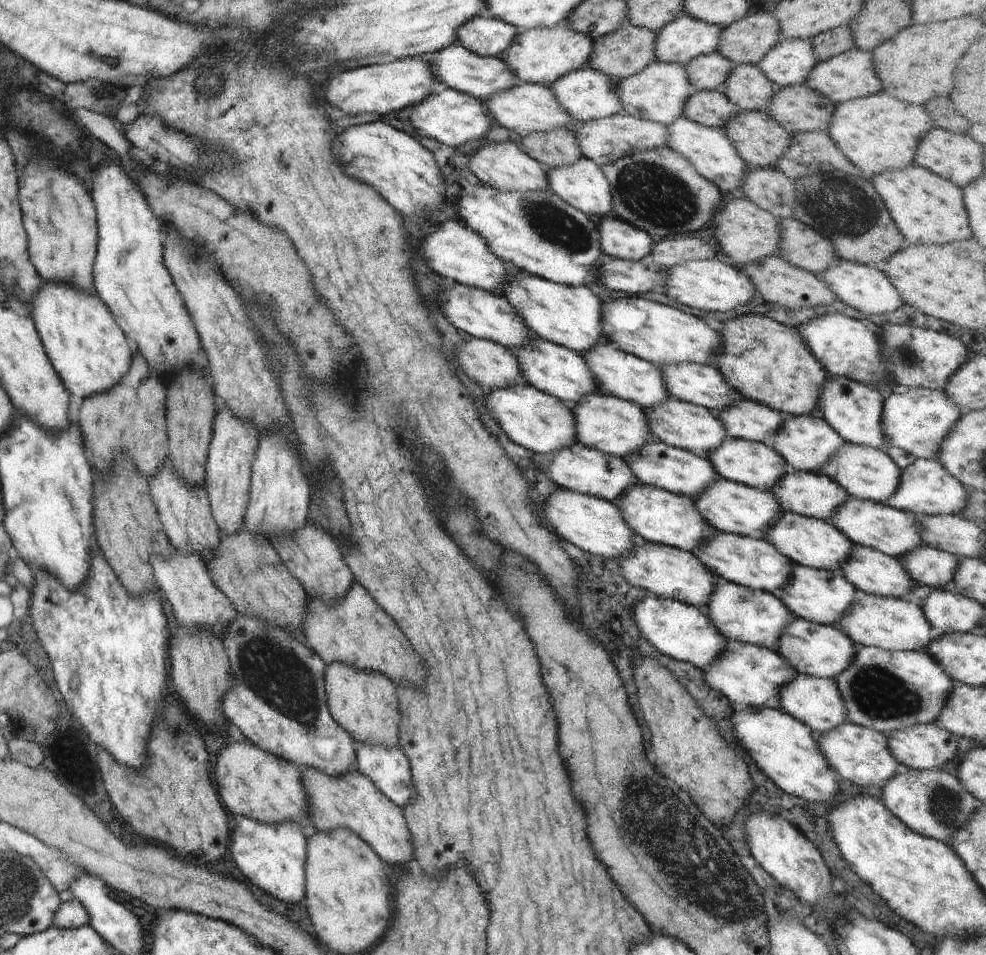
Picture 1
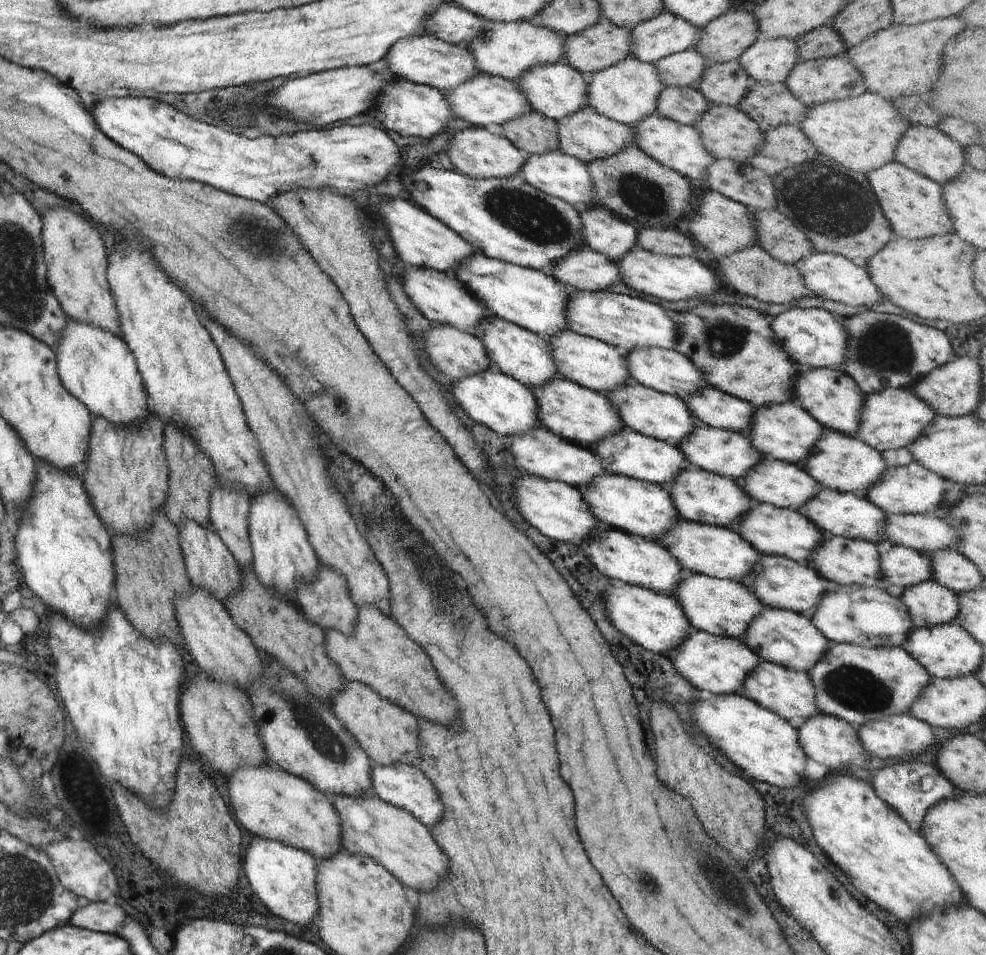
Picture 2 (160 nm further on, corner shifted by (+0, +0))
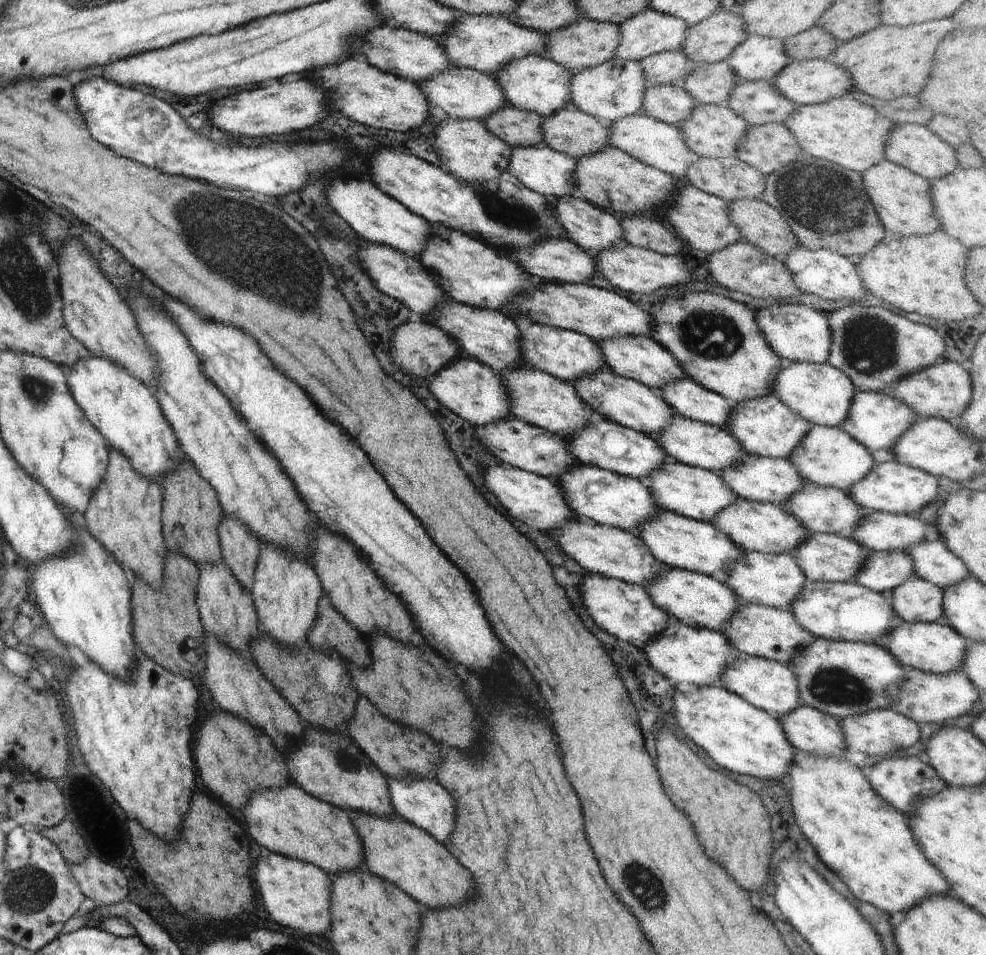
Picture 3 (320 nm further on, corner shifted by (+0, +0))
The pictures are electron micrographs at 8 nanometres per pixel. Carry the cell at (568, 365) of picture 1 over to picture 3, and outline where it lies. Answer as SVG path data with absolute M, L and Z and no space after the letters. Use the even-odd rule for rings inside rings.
M447 299L439 306L437 325L459 343L462 355L472 357L493 368L495 373L508 369L512 360L520 356L520 334L514 317L503 311L471 307Z

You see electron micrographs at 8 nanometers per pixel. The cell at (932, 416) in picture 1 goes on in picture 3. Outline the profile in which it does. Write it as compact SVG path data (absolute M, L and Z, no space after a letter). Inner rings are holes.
M855 391L846 420L838 428L863 444L871 453L874 450L890 450L900 435L916 420L915 412L901 400L884 392Z

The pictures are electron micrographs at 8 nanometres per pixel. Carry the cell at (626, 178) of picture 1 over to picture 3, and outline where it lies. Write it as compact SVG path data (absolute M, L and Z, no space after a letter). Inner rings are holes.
M606 146L594 154L576 160L576 186L573 195L578 199L591 202L618 217L631 217L644 214L650 210L650 204L660 204L662 200L662 184L666 190L674 190L676 179L653 166L642 164L634 157L628 156L617 148ZM664 176L664 178L662 178Z

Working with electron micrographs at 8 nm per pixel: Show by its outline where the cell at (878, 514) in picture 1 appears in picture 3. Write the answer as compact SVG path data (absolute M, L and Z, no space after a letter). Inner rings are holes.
M804 481L802 488L784 502L782 508L791 514L810 533L832 533L851 538L854 527L861 521L863 508L858 506L848 492Z

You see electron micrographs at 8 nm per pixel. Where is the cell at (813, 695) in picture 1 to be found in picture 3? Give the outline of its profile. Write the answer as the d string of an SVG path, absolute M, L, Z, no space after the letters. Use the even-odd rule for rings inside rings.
M740 653L720 675L718 686L728 692L741 696L748 704L765 710L770 716L781 722L784 715L788 715L798 705L802 705L798 690L796 675L789 664L782 664L764 657L750 656Z

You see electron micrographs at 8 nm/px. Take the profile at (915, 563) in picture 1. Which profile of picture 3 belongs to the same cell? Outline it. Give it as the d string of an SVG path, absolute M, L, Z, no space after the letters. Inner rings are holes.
M872 551L852 582L882 593L894 590L912 574L914 565L907 552Z

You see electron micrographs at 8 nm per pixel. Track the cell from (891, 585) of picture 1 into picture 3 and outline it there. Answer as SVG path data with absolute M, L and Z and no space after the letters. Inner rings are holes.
M807 532L805 539L793 550L792 556L796 559L807 581L850 582L861 570L870 552L872 551L848 537L832 533Z

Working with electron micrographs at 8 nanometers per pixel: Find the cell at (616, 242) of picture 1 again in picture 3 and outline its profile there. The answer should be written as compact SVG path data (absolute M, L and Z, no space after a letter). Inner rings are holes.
M573 193L566 194L552 202L556 218L564 227L567 238L592 255L613 247L622 240L623 230L620 224L620 217L617 215L594 206L587 200L578 199Z

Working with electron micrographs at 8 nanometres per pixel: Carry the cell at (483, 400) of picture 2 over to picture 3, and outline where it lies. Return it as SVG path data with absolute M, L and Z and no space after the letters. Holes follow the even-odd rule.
M460 355L430 380L429 390L438 402L474 426L498 422L510 416L509 392L499 373L480 361Z

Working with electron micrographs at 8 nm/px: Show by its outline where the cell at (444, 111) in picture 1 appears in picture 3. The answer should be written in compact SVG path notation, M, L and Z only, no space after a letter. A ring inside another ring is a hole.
M348 55L338 64L320 68L319 75L322 88L330 94L328 100L336 104L336 110L360 124L408 132L418 129L430 115L430 104L417 83L378 70L364 55Z

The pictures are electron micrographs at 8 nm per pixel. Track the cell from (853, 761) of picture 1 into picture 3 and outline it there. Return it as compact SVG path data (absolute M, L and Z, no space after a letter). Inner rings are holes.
M798 705L781 718L788 742L799 751L830 756L846 751L840 723L833 716L806 705Z

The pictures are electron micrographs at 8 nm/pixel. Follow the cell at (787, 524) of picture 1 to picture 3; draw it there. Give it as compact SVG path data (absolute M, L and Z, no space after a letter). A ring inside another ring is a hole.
M734 497L728 506L717 512L713 525L743 551L770 554L792 554L807 534L807 530L781 505L761 503L744 497Z

